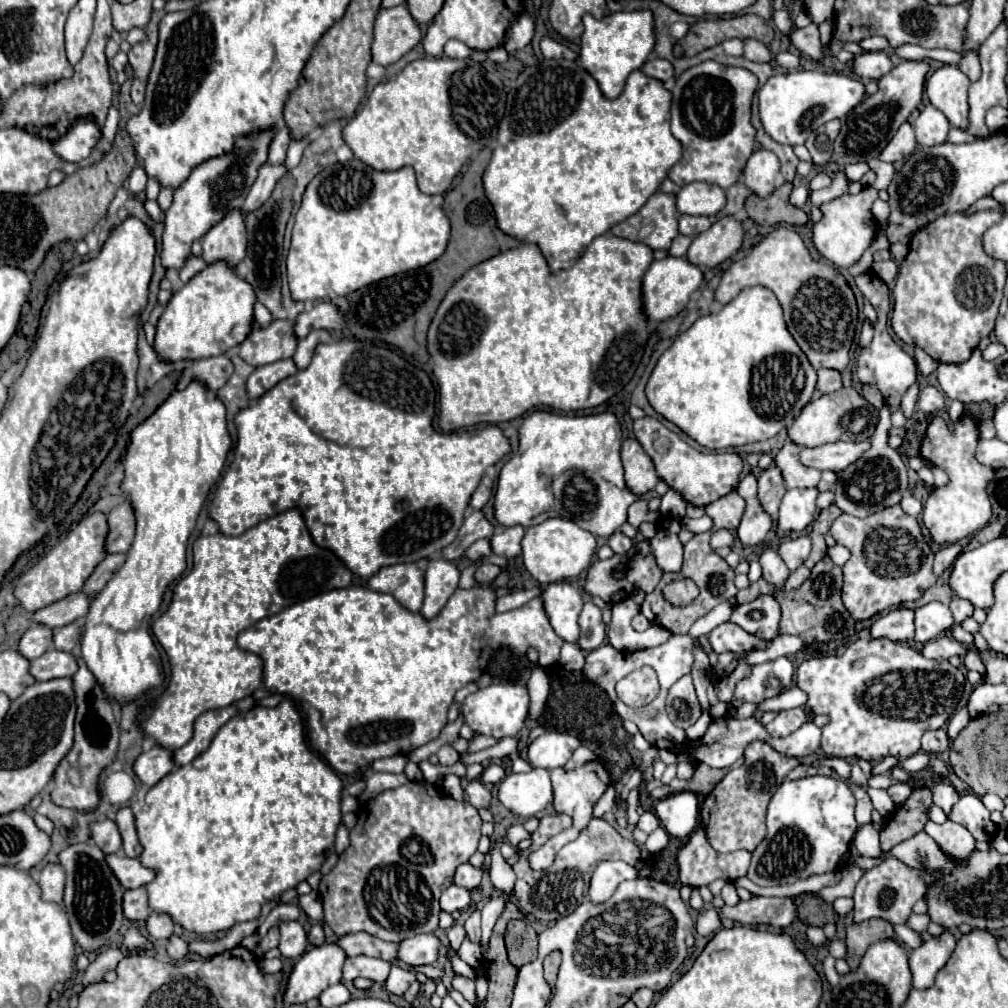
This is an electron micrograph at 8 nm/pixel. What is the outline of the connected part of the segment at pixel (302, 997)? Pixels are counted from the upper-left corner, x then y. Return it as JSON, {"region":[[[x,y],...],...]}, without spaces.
{"region":[[[322,944],[304,952],[288,976],[284,1004],[306,1004],[318,998],[330,984],[338,984],[342,980],[344,960],[346,954],[336,944]]]}

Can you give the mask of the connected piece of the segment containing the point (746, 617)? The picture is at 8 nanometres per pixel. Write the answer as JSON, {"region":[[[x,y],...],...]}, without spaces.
{"region":[[[760,596],[754,602],[738,604],[730,622],[744,628],[748,634],[760,636],[762,640],[774,640],[778,636],[780,606],[774,596]]]}

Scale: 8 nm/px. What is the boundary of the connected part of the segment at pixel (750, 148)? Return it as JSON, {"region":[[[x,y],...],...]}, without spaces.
{"region":[[[702,62],[682,72],[672,88],[672,134],[682,144],[682,160],[674,164],[668,178],[678,186],[708,182],[720,188],[732,186],[740,176],[748,156],[754,152],[754,128],[750,124],[750,102],[758,88],[758,78],[744,68],[730,68],[718,62]]]}

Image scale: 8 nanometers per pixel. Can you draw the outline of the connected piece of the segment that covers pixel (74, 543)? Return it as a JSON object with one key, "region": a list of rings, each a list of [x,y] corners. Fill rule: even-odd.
{"region":[[[94,512],[78,522],[76,528],[68,532],[64,540],[60,540],[38,564],[34,564],[26,574],[22,574],[16,582],[14,596],[26,612],[36,612],[52,602],[66,598],[82,588],[84,580],[92,574],[96,564],[104,558],[104,538],[108,532],[106,516],[102,512]]]}

